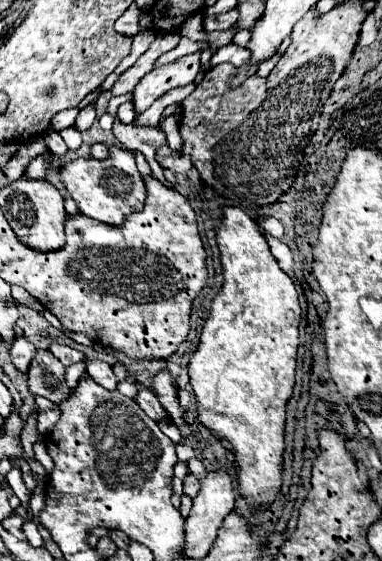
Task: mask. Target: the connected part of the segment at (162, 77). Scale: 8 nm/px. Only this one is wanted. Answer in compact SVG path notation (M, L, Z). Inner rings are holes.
M191 53L169 65L149 71L135 87L135 97L133 97L135 113L143 113L145 109L149 109L151 103L157 97L161 97L163 93L167 93L169 89L193 83L195 75L201 67L199 57L201 57L201 53Z

